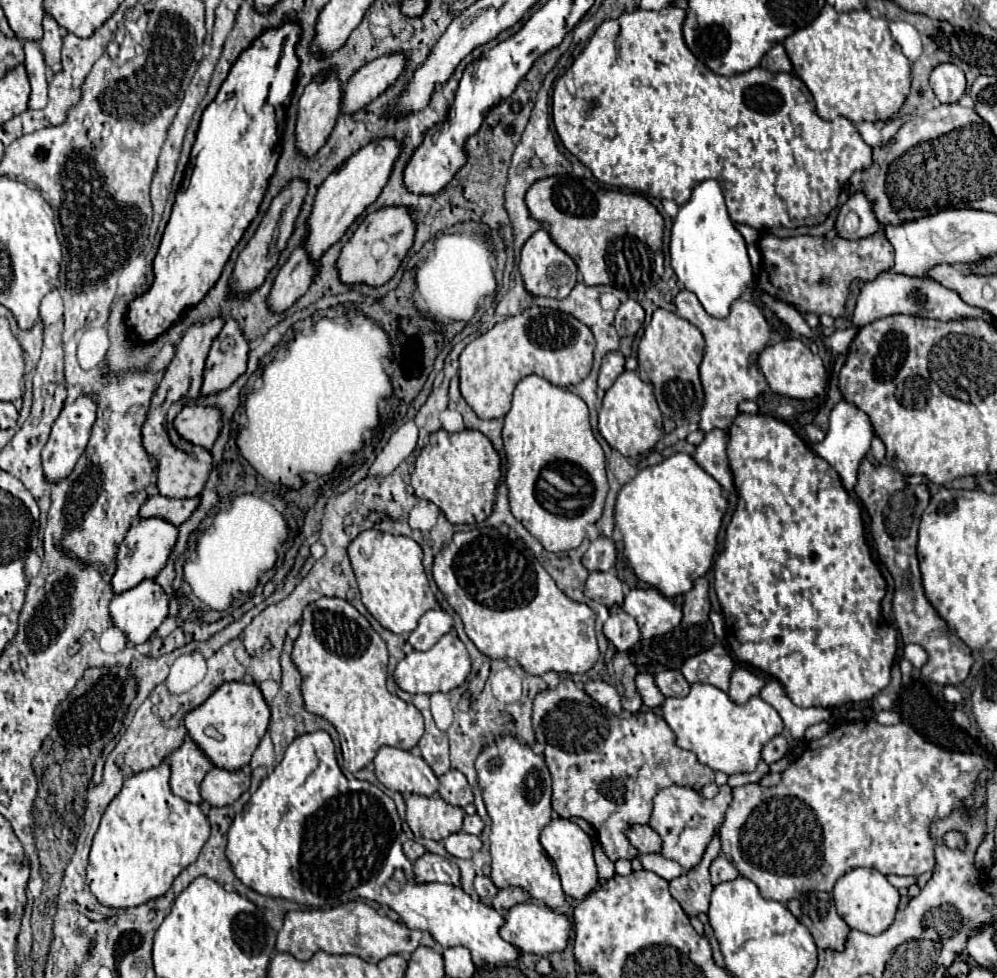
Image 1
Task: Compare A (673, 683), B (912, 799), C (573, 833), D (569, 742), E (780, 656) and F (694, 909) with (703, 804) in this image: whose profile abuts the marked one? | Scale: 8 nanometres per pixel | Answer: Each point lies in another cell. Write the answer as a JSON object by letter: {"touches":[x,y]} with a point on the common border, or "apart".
{"A":"apart","B":{"touches":[725,810]},"C":"apart","D":{"touches":[666,787]},"E":"apart","F":{"touches":[703,854]}}

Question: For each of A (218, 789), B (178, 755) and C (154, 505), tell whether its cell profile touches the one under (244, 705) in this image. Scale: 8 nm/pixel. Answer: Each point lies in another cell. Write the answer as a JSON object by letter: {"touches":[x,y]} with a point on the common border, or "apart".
{"A":{"touches":[229,769]},"B":{"touches":[203,751]},"C":"apart"}

